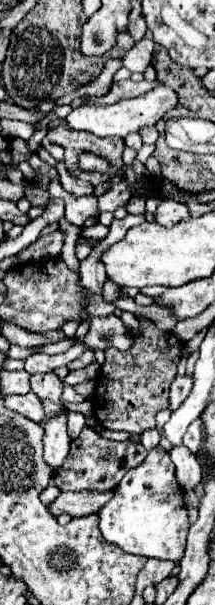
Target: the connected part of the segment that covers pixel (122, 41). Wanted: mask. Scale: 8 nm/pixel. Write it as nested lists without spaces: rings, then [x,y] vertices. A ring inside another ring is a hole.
[[[125,32],[125,34],[117,40],[117,48],[113,48],[113,52],[109,52],[109,58],[123,58],[133,46],[135,46],[135,40]]]

